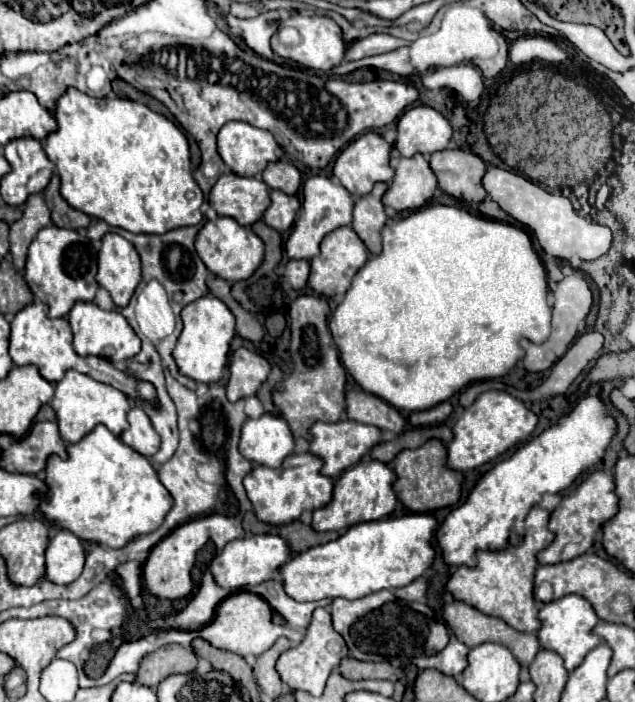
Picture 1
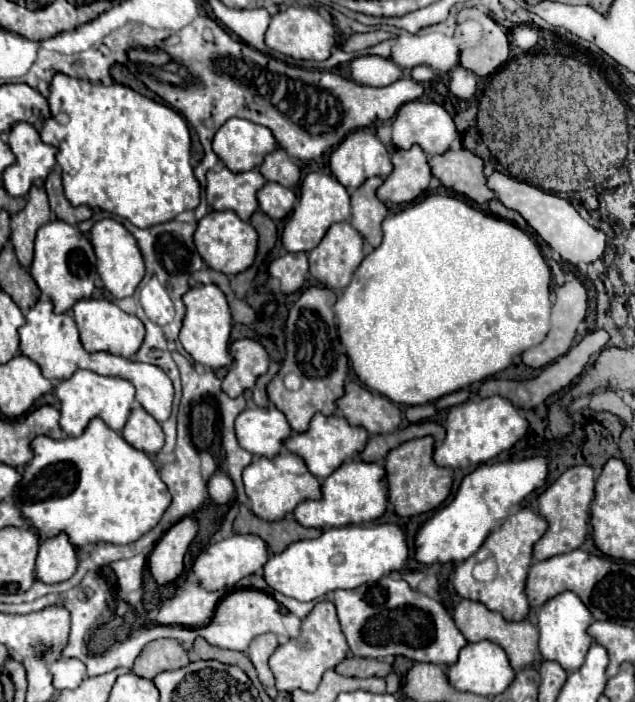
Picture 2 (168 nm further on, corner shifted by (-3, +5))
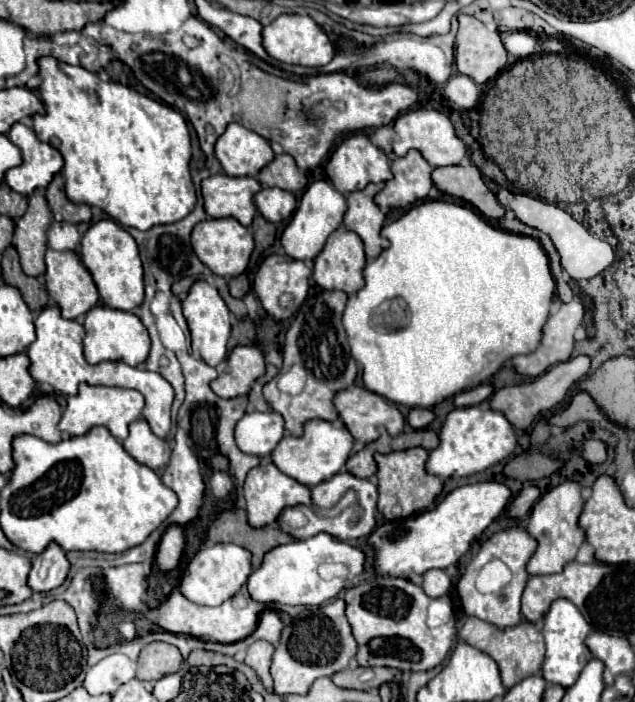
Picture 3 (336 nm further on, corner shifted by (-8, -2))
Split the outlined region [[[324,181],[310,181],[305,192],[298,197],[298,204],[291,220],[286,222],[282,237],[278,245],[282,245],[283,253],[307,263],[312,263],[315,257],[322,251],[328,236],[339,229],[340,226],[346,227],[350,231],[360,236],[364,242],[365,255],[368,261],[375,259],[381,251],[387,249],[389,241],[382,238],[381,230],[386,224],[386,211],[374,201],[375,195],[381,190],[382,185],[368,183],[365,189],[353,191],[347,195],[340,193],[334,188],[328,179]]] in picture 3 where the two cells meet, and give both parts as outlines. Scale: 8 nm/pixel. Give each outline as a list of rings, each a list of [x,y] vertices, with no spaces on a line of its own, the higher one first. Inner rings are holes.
[[[328,179],[324,181],[310,181],[305,192],[298,197],[298,204],[291,220],[286,222],[282,237],[278,245],[282,245],[283,253],[307,263],[312,263],[315,257],[322,251],[328,236],[343,226],[343,219],[347,210],[347,196],[334,188]]]
[[[368,183],[365,189],[347,194],[347,210],[343,227],[360,236],[364,242],[368,261],[375,259],[381,251],[387,249],[389,241],[382,238],[381,230],[386,224],[386,211],[374,201],[382,185]]]

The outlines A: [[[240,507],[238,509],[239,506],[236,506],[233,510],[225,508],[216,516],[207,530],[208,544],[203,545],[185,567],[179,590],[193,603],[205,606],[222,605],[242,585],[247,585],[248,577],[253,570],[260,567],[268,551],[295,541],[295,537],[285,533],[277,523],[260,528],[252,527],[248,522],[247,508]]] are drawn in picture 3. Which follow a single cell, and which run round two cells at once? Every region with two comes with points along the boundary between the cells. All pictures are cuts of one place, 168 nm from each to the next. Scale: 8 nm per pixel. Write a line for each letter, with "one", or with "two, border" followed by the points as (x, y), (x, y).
A: two, border (207, 544), (231, 542), (244, 546), (251, 553), (253, 569)

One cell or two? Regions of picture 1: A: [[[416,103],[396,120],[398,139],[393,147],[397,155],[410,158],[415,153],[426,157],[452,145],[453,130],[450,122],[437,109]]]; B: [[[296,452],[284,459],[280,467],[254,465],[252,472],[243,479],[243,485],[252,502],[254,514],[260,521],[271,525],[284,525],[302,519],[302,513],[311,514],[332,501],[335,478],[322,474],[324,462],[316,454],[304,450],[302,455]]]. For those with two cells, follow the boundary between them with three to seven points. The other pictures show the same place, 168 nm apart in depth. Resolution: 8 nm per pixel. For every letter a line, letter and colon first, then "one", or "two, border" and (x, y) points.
A: one
B: one

